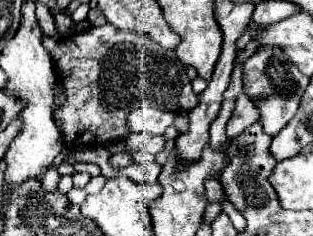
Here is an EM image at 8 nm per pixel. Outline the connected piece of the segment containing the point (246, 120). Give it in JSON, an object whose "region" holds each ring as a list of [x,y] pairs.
{"region":[[[240,94],[238,100],[236,100],[236,108],[232,112],[232,118],[226,126],[226,136],[236,138],[242,130],[246,130],[246,126],[250,126],[258,120],[260,120],[260,112],[254,106],[254,102],[246,94]]]}

